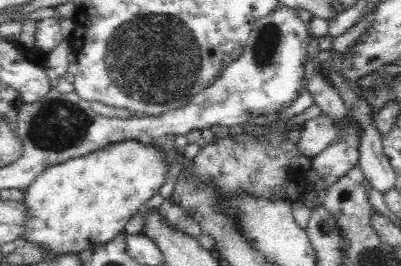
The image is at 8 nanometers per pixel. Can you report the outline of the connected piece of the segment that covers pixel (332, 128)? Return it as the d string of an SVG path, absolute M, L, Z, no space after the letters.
M323 113L307 120L301 128L297 148L299 148L301 156L311 159L319 155L328 145L331 145L338 132L333 118Z

